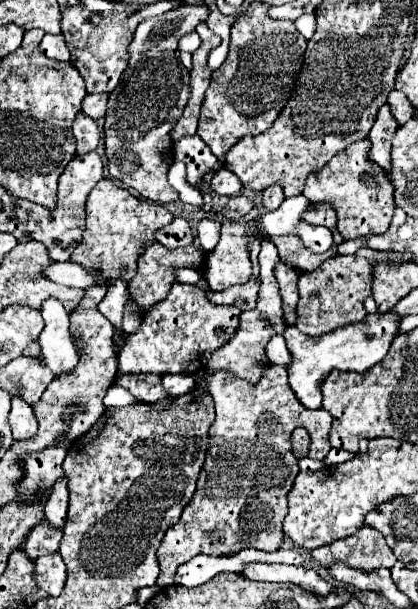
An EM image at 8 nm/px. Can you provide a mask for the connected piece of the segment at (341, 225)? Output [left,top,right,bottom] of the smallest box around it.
[303,139,395,239]

